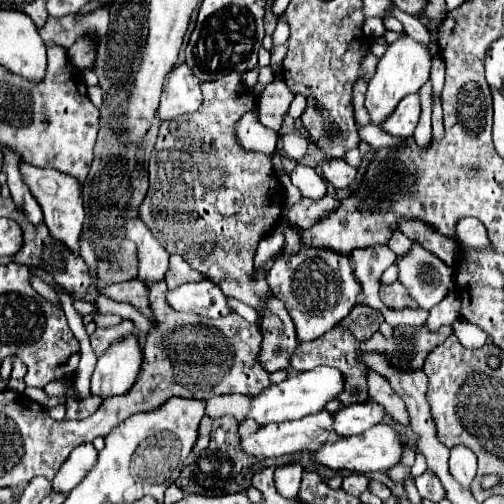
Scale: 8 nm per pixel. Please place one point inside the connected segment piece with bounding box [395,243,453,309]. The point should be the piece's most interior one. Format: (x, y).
(427, 279)

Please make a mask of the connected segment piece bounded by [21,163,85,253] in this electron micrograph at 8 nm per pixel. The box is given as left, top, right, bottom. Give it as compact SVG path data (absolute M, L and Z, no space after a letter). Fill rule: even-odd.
M21 163L21 175L25 183L29 185L31 193L39 201L43 215L45 215L45 225L49 227L51 235L55 239L61 239L73 253L79 253L79 235L81 235L81 225L85 219L83 211L83 195L81 195L81 185L75 177L59 173L57 169L41 169L33 167L27 163Z

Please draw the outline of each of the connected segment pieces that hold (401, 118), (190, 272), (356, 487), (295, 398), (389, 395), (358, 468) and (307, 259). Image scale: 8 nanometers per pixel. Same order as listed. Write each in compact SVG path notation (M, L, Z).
M407 95L407 97L403 97L403 101L399 101L399 105L391 113L391 117L387 117L379 127L393 137L409 137L415 131L419 113L421 113L419 95Z
M171 255L169 259L169 269L165 273L165 283L169 289L175 289L183 283L191 283L191 281L201 281L203 275L195 269L191 269L183 259L181 255Z
M349 475L349 477L343 477L343 483L341 483L341 489L349 495L359 497L363 491L367 491L367 477L365 475Z
M317 367L313 371L305 373L295 373L287 377L283 383L269 385L263 389L259 395L249 397L251 399L251 409L245 415L245 419L253 419L259 427L269 425L269 423L283 423L291 419L303 419L305 415L313 415L323 411L327 401L333 401L339 391L343 391L343 375L333 369L333 367Z
M369 371L367 383L369 383L369 399L373 399L377 405L381 405L381 407L385 409L385 413L387 413L397 425L407 427L407 425L409 425L407 407L405 407L403 399L391 389L389 381L387 381L385 377L381 377L379 373L375 373L375 371Z
M375 425L359 435L351 435L351 437L341 437L339 441L335 443L325 443L321 445L315 455L313 455L313 461L317 465L323 465L327 469L333 469L333 471L355 471L355 473L367 473L367 471L387 471L389 467L397 465L399 463L399 457L401 457L401 449L405 445L405 437L403 435L395 435L393 427L389 425Z
M285 217L279 221L277 231L285 233L283 249L295 249L295 253L287 253L287 257L279 257L279 261L275 261L271 273L267 273L267 283L269 289L285 303L285 309L295 323L299 343L313 341L351 313L357 305L361 285L353 275L347 257L339 257L337 253L303 253L303 249L297 249L301 231L291 229Z

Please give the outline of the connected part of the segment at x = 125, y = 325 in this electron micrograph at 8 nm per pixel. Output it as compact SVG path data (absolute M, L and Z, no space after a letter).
M121 321L118 326L96 328L90 335L90 343L97 357L103 355L116 339L129 335L129 333L137 333L135 325L131 321Z

